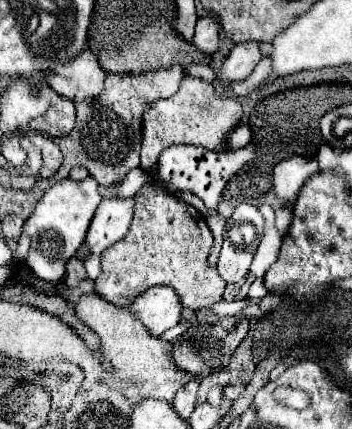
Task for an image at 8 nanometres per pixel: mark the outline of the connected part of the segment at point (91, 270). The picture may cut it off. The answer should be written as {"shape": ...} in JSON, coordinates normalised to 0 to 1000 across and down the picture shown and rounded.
{"shape":[[[256,594],[250,604],[239,604],[239,627],[244,627],[244,646],[267,655],[278,646],[278,636],[284,636],[284,599]]]}

